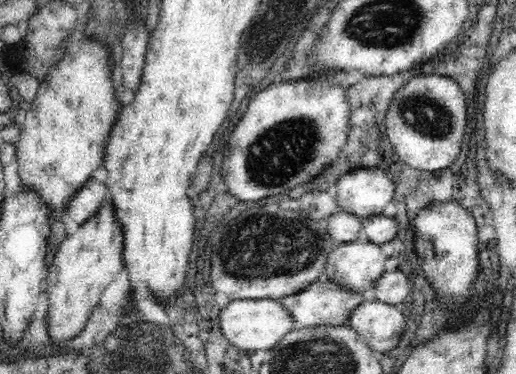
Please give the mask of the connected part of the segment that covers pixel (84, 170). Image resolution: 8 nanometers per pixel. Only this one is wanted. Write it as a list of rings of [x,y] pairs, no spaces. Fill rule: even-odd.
[[[85,37],[77,53],[67,52],[55,66],[49,68],[45,80],[37,89],[35,99],[23,111],[22,131],[20,140],[16,143],[21,187],[38,192],[41,201],[53,211],[54,220],[60,220],[74,193],[85,187],[93,172],[104,164],[106,145],[114,127],[113,121],[122,109],[113,93],[111,75],[114,65],[106,44]]]

